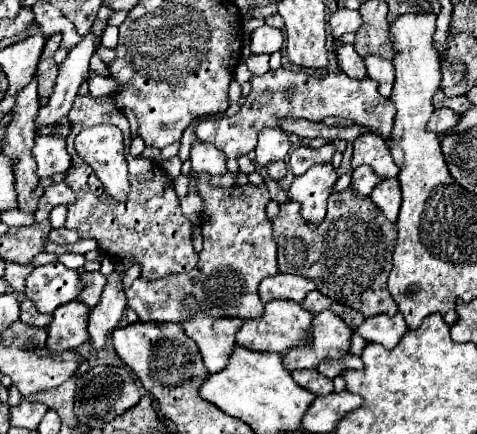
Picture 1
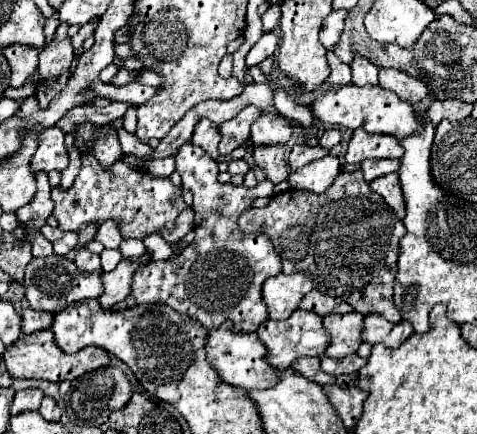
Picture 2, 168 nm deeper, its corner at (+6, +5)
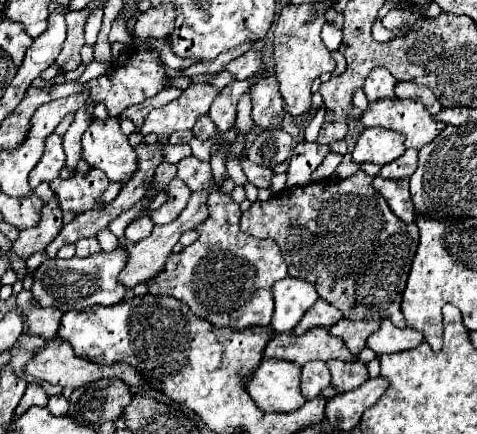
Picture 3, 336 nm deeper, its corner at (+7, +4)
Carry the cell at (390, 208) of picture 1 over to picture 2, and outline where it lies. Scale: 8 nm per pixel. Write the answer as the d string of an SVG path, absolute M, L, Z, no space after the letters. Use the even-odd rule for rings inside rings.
M390 173L390 175L382 175L378 179L374 179L370 183L372 191L380 193L384 197L384 201L394 209L396 217L404 217L406 215L406 203L404 203L404 195L402 195L402 187L398 183L398 173Z

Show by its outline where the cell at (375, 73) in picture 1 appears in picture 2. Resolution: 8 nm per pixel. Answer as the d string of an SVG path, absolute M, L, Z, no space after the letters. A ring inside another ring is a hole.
M380 69L380 85L388 91L394 91L408 103L420 103L426 99L426 85L398 69Z

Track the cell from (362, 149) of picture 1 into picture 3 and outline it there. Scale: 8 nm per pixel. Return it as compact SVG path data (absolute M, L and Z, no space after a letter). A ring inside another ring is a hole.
M365 128L357 138L357 146L355 146L351 158L357 164L373 162L373 164L383 166L391 160L397 160L405 152L403 140L405 140L405 136L401 136L393 130Z

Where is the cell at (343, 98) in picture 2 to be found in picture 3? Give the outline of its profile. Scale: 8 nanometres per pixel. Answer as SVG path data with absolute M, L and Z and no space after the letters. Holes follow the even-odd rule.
M381 98L369 102L369 108L359 116L363 126L383 126L405 134L405 148L419 150L427 140L433 140L445 124L435 122L425 106L413 98Z

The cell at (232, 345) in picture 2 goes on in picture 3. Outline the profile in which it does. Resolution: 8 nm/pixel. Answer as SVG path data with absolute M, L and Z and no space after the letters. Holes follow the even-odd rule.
M263 358L245 380L245 390L265 412L293 412L305 404L299 390L301 368L287 360Z

